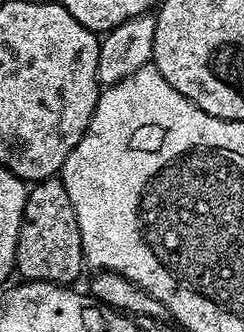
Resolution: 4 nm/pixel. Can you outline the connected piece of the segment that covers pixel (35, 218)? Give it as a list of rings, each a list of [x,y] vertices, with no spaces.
[[[59,176],[48,177],[35,182],[28,190],[26,207],[22,211],[20,230],[16,240],[17,274],[21,273],[24,281],[45,281],[51,285],[71,286],[72,281],[80,277],[80,272],[86,269],[84,252],[82,251],[82,235],[78,231],[78,215],[74,215],[74,203],[70,203],[70,195],[66,195],[66,187]]]

